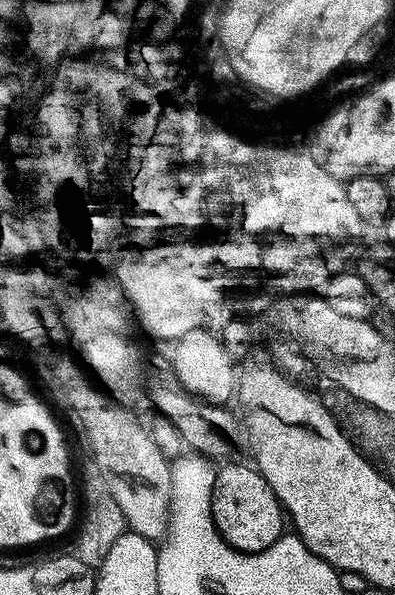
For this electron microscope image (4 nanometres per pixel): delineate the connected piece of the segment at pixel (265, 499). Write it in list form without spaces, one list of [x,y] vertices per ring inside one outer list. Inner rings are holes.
[[[232,462],[229,466],[221,465],[217,469],[212,485],[212,519],[224,542],[247,554],[270,548],[270,544],[280,539],[286,530],[284,507],[276,499],[270,484],[252,464],[239,466]]]

